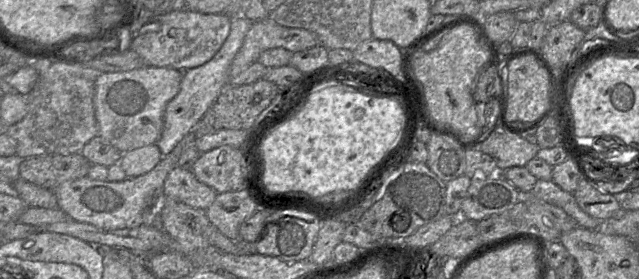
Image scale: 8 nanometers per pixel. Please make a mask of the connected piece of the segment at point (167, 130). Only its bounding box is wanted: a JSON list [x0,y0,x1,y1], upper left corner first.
[155,16,255,159]

